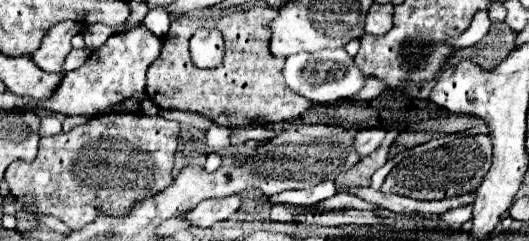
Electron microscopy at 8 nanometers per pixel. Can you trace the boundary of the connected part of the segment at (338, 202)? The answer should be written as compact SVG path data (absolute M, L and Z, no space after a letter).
M335 194L323 202L319 202L317 206L307 206L307 208L301 208L301 210L317 210L317 212L325 212L325 210L373 210L375 206L357 198L357 196L351 196L351 194Z

